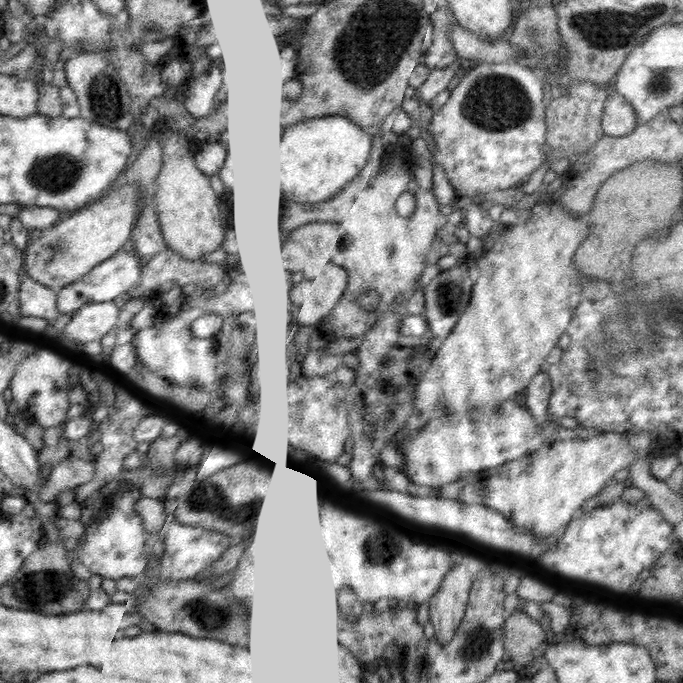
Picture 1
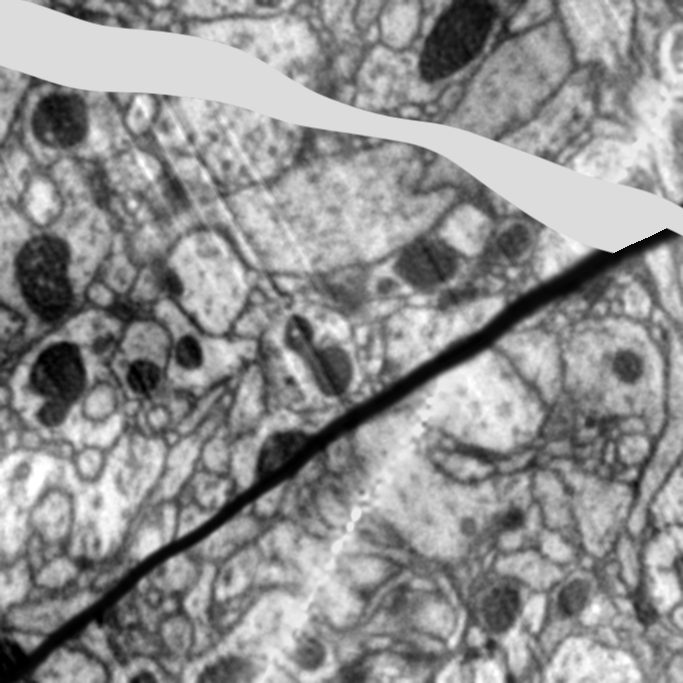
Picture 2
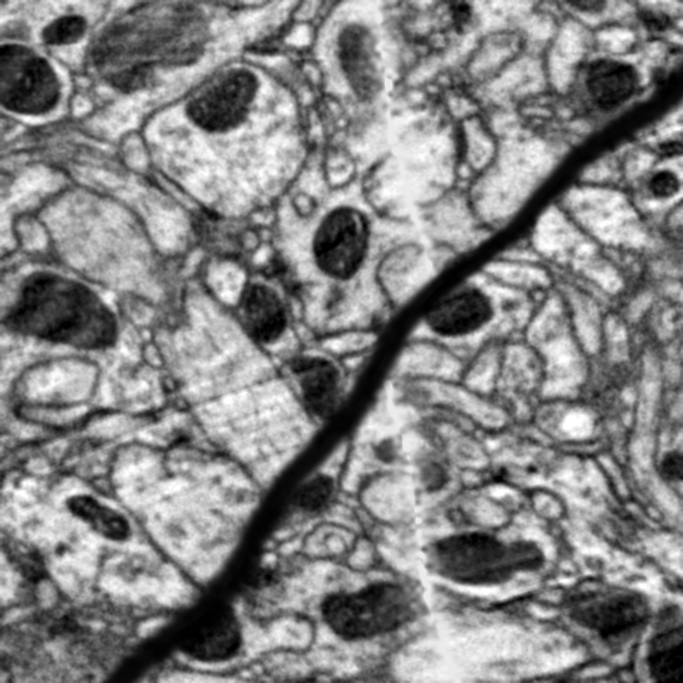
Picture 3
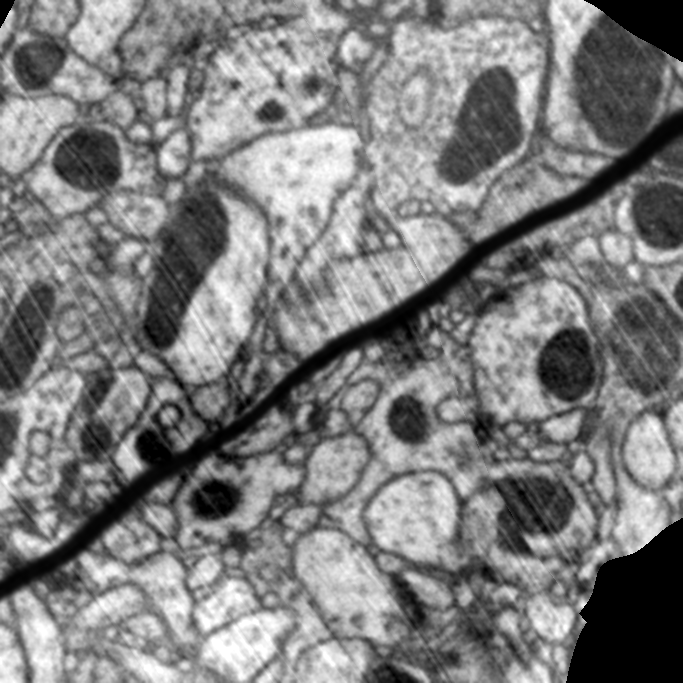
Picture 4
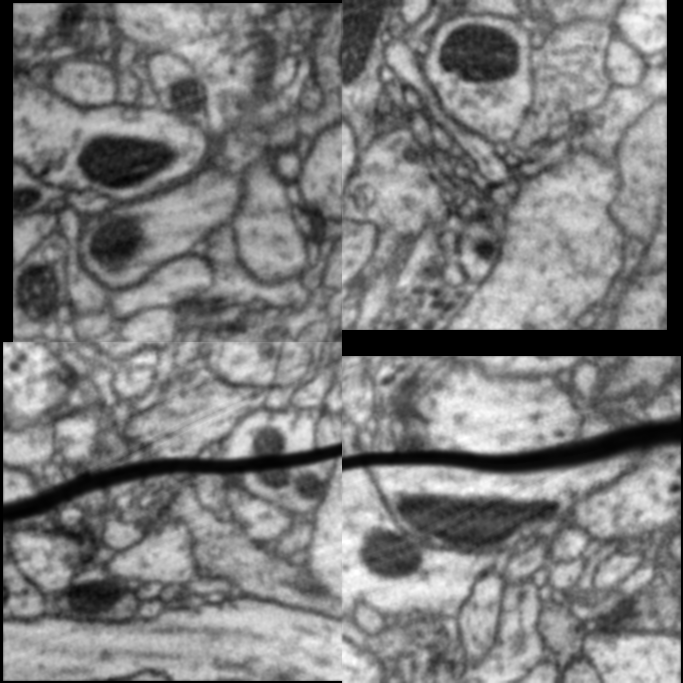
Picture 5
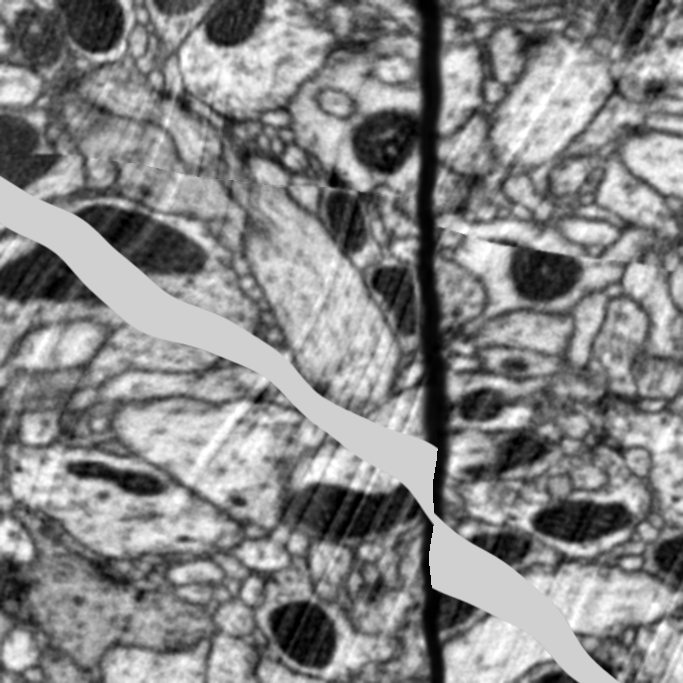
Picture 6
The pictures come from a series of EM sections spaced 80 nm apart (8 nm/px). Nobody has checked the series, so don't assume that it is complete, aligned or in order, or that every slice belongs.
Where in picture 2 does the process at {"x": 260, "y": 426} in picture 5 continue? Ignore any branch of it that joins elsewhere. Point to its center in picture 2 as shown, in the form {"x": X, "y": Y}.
{"x": 197, "y": 358}

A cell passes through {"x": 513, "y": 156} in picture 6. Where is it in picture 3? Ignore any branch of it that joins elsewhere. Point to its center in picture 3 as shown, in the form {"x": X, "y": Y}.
{"x": 521, "y": 189}

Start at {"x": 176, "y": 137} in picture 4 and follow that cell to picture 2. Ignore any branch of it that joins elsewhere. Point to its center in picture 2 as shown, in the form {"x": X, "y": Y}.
{"x": 143, "y": 106}

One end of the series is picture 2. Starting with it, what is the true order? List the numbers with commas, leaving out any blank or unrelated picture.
2, 3, 6, 4, 1, 5

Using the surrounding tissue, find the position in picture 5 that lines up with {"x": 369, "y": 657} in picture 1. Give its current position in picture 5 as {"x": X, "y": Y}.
{"x": 391, "y": 663}

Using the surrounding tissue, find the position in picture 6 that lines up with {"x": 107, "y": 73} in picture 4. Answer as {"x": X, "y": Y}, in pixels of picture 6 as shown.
{"x": 209, "y": 642}

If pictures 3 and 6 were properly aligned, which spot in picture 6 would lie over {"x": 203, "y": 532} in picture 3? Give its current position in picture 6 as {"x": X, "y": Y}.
{"x": 252, "y": 477}

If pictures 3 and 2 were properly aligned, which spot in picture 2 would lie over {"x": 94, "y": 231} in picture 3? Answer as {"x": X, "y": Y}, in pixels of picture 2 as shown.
{"x": 532, "y": 68}

